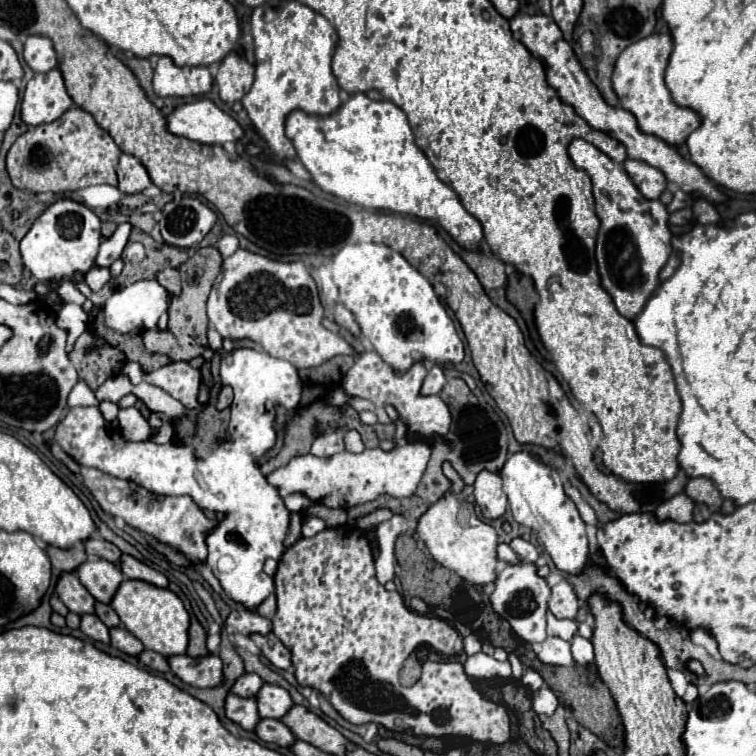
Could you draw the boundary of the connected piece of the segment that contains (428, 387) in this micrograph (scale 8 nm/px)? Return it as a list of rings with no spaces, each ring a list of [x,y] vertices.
[[[430,366],[426,378],[424,378],[424,384],[420,388],[420,394],[422,396],[434,396],[434,394],[440,394],[442,386],[444,386],[444,372],[440,366]]]

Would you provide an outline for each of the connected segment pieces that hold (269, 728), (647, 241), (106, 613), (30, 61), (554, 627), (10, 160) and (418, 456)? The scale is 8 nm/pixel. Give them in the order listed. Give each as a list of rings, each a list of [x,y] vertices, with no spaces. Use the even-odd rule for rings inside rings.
[[[262,718],[256,728],[254,728],[256,736],[268,744],[278,744],[278,746],[292,746],[294,744],[294,734],[280,722],[274,718]]]
[[[582,138],[572,140],[568,154],[570,154],[574,166],[586,170],[592,180],[592,192],[594,192],[594,200],[596,200],[596,216],[600,218],[600,232],[598,232],[598,240],[596,240],[596,264],[598,264],[602,288],[612,296],[612,300],[616,296],[618,312],[624,318],[634,320],[644,310],[646,302],[654,296],[654,292],[658,290],[660,270],[666,266],[666,262],[672,254],[672,232],[668,226],[668,218],[670,218],[668,210],[660,200],[642,198],[640,190],[634,186],[634,182],[626,174],[624,166],[614,162],[612,158],[608,158],[604,152],[600,152],[590,142],[586,142]]]
[[[96,602],[96,616],[108,626],[108,628],[112,628],[112,626],[120,626],[120,618],[118,618],[118,614],[110,608],[110,604],[104,604],[104,602]]]
[[[32,34],[24,44],[24,60],[34,72],[48,72],[58,66],[54,44],[48,36]]]
[[[548,612],[548,636],[558,636],[566,642],[572,642],[576,632],[578,632],[578,624],[574,620],[558,620]]]
[[[72,106],[58,120],[24,132],[8,150],[6,170],[18,190],[34,194],[74,192],[92,184],[116,186],[116,166],[120,154],[122,150],[116,146],[112,136],[102,130],[86,110]]]
[[[422,440],[408,442],[406,446],[398,446],[394,450],[382,448],[366,448],[360,454],[340,452],[330,458],[318,458],[312,454],[292,458],[286,466],[276,468],[266,480],[278,490],[280,498],[290,494],[304,494],[312,502],[322,502],[322,498],[330,498],[338,502],[344,510],[370,502],[380,494],[390,494],[394,498],[408,498],[416,492],[416,486],[426,470],[430,460],[430,444]],[[322,478],[322,480],[320,480]]]

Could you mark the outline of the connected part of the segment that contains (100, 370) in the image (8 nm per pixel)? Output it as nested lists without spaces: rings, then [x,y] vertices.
[[[92,332],[78,338],[74,350],[70,352],[70,360],[90,390],[98,390],[100,384],[120,374],[124,368],[122,350],[110,346],[104,338],[94,336]]]

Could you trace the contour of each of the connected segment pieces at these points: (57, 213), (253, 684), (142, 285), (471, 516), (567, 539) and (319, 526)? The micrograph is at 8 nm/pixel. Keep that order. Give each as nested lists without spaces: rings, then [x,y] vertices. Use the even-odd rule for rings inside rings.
[[[58,200],[32,224],[30,232],[20,242],[20,254],[24,266],[40,280],[72,280],[76,274],[84,274],[94,266],[100,246],[100,220],[84,204],[72,200]]]
[[[242,674],[242,678],[236,678],[236,682],[232,684],[230,692],[238,696],[256,696],[262,684],[264,680],[258,674]]]
[[[140,280],[122,290],[116,290],[104,304],[106,326],[118,332],[130,332],[134,328],[152,330],[158,324],[160,314],[168,308],[168,292],[156,280]]]
[[[444,492],[440,500],[428,506],[416,526],[418,538],[426,544],[432,558],[444,568],[456,572],[470,584],[490,584],[496,578],[496,530],[478,518],[474,504],[466,504],[454,492]]]
[[[518,452],[508,458],[506,466],[500,470],[500,476],[514,520],[538,532],[546,552],[558,570],[570,576],[580,576],[588,568],[592,552],[588,546],[586,524],[582,522],[576,504],[566,496],[558,472],[542,464],[536,456]]]
[[[312,516],[312,518],[308,518],[304,524],[302,524],[302,536],[316,536],[318,532],[322,532],[326,528],[326,524],[320,520],[320,518],[316,518],[316,516]]]

